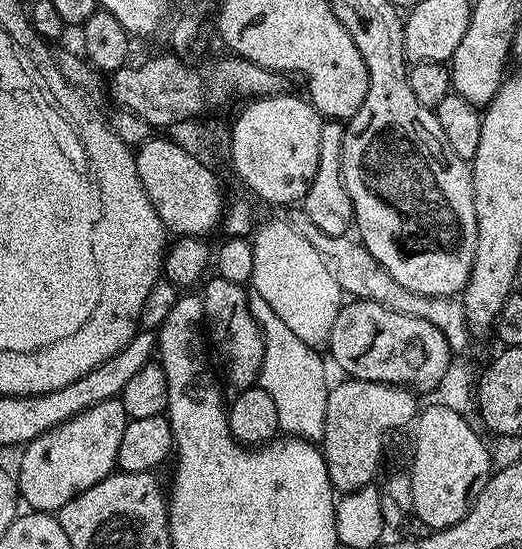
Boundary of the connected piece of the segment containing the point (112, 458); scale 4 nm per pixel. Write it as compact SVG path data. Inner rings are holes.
M122 400L106 401L97 403L85 411L81 411L73 419L53 427L42 433L37 439L28 441L22 450L23 458L19 461L19 473L17 469L17 484L20 498L27 501L35 511L57 511L65 507L79 493L84 493L89 487L96 485L112 476L117 465L117 451L121 447L121 435L125 424L125 414Z

